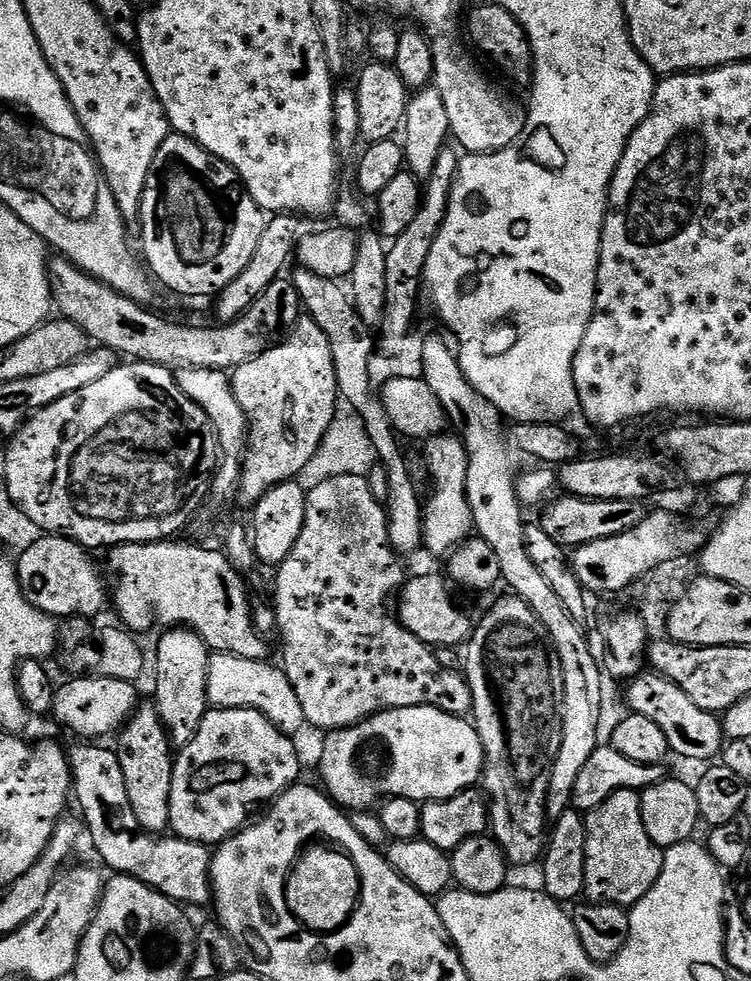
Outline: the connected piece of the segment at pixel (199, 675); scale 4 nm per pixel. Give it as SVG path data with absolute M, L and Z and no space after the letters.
M187 626L167 629L156 644L156 700L154 707L168 731L173 749L185 748L194 738L202 718L210 710L208 703L208 643Z

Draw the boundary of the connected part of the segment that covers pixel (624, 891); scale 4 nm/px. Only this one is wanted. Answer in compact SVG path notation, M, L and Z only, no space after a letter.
M634 788L618 790L594 811L584 816L586 830L586 878L584 896L593 904L616 904L631 909L658 882L664 854L642 826L640 792Z

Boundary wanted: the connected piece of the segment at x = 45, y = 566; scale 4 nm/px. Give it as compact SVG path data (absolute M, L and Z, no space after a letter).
M45 534L34 546L19 553L15 561L16 577L20 579L26 602L47 616L96 618L94 616L103 610L104 603L109 603L110 592L102 572L100 577L95 562L88 556L91 556L89 549L84 545L59 534Z

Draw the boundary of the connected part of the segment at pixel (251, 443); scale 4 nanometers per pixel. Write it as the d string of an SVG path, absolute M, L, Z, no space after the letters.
M301 315L295 326L279 344L258 354L258 358L250 362L242 362L242 366L232 369L230 383L232 394L245 419L248 420L238 496L239 499L244 499L248 506L254 506L274 486L287 484L297 479L302 469L310 462L319 443L322 442L331 420L338 413L335 366L327 336L315 324L311 316Z

